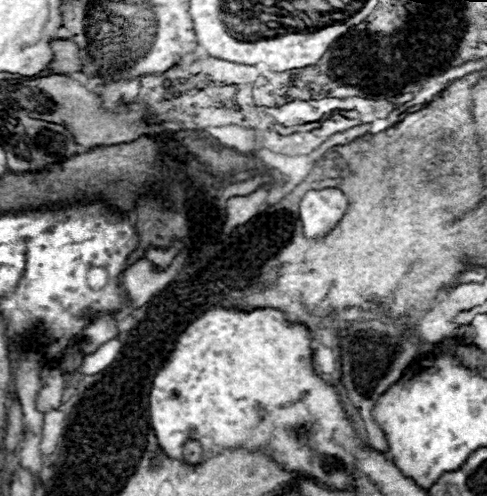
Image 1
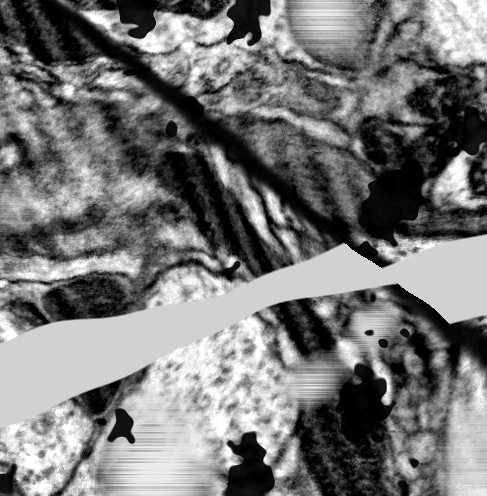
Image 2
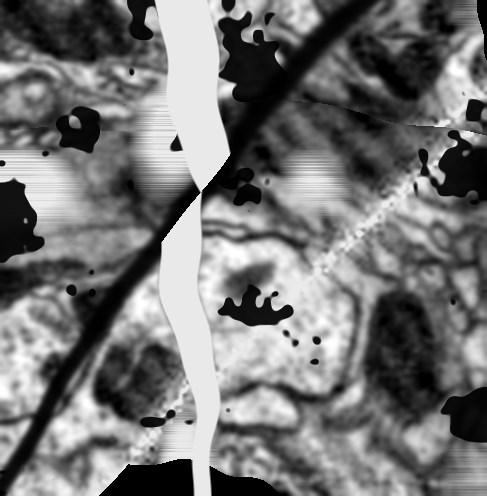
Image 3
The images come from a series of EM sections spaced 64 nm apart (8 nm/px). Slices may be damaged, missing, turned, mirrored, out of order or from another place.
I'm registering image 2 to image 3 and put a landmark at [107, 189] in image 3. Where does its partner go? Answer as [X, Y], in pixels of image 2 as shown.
[76, 191]

